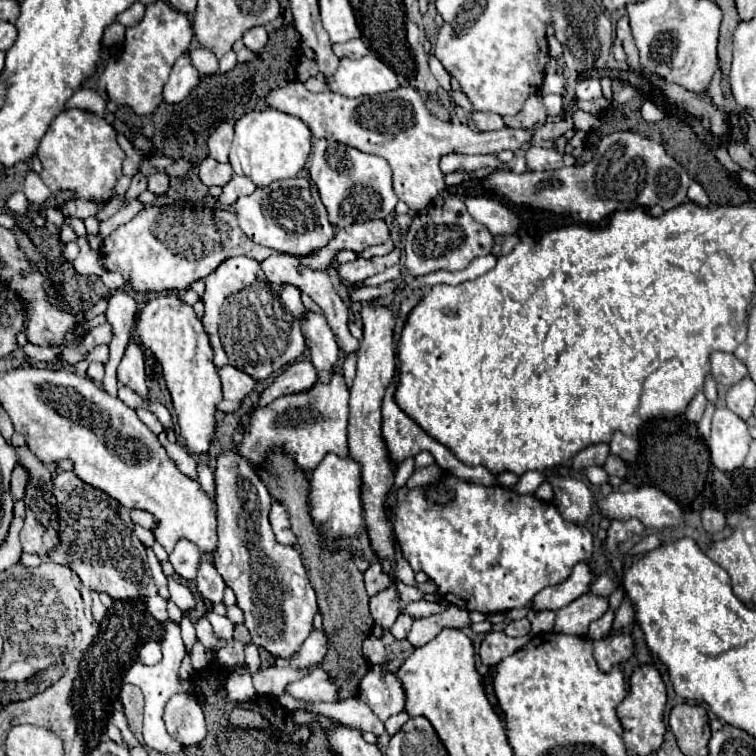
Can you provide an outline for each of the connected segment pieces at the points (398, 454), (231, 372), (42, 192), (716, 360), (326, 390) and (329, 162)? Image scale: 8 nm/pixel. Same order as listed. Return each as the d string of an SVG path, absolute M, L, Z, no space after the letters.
M397 376L393 378L393 382L391 382L391 386L387 388L387 394L385 394L385 398L383 398L383 428L381 428L383 434L385 434L385 446L389 446L389 458L393 458L393 464L399 466L405 458L413 458L413 456L419 454L421 450L427 450L427 452L431 452L431 454L435 456L435 460L437 460L437 464L441 466L441 470L445 470L445 472L449 472L449 474L457 474L457 478L461 478L461 480L465 480L465 482L477 482L477 484L483 484L483 486L495 486L495 484L499 484L497 478L495 478L485 466L467 466L467 464L463 464L461 460L457 460L443 444L439 444L437 440L429 438L429 436L395 404L395 400L393 400L395 380L397 380Z
M221 366L219 378L223 384L223 400L219 402L217 410L221 412L237 410L241 400L255 388L255 380L243 370L237 370L233 366Z
M31 170L23 178L23 194L29 198L31 204L43 204L51 196L51 190L45 186L45 182L41 180L41 176Z
M713 352L709 360L711 360L711 376L723 386L731 386L747 374L745 364L741 364L731 352Z
M335 370L329 382L315 382L309 390L301 394L289 394L273 400L265 408L257 410L253 420L247 426L247 432L235 432L235 448L245 456L253 466L263 466L267 450L271 444L285 446L285 450L295 458L295 462L311 472L325 454L335 452L345 456L347 450L347 416L349 416L349 390L343 382L341 370Z
M317 140L311 152L311 166L309 176L315 182L321 202L327 208L329 222L335 228L347 228L353 222L365 222L373 218L387 218L395 212L399 202L393 180L391 180L391 166L385 158L375 154L365 154L357 148L331 142L331 140Z

